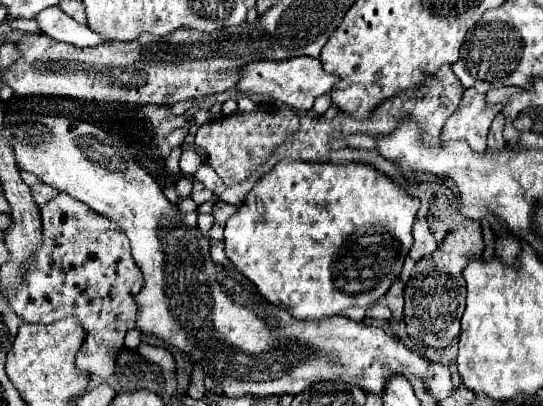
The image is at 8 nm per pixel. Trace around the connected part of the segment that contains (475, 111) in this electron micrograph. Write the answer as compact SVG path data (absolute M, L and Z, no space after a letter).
M467 88L459 108L447 118L441 138L443 140L465 140L475 152L483 152L487 148L487 132L489 126L499 114L501 106L495 104L487 108L487 98L479 94L475 88Z

